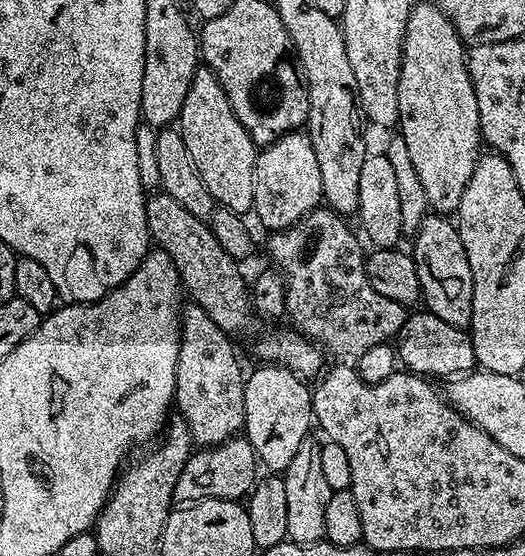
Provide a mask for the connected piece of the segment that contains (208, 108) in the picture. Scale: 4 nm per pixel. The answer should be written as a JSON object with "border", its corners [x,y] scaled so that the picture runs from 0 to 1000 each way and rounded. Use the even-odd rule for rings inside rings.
{"border":[[[373,124],[337,212],[337,230],[352,250],[352,264],[360,264],[375,315],[383,315],[383,329],[406,351],[411,371],[457,387],[476,385],[486,374],[482,315],[490,263],[474,236],[459,228],[451,207],[444,207],[444,192],[404,124]]]}

